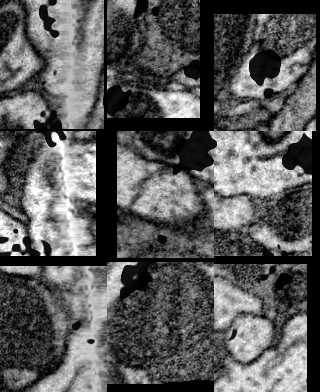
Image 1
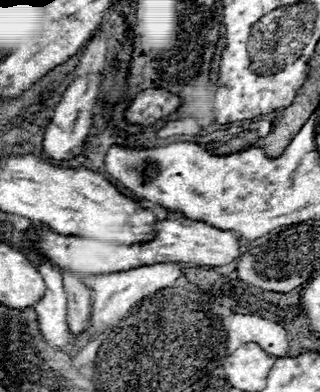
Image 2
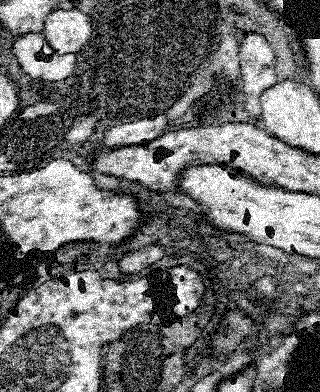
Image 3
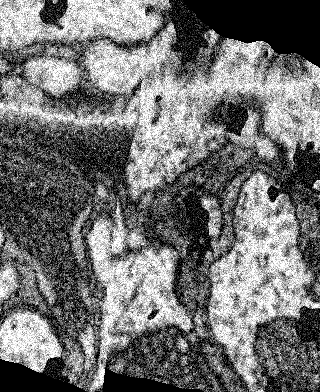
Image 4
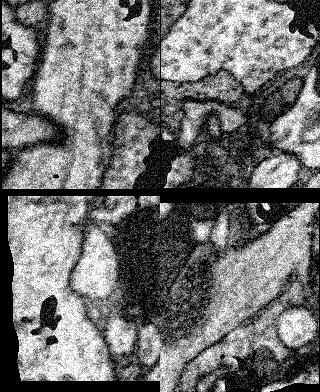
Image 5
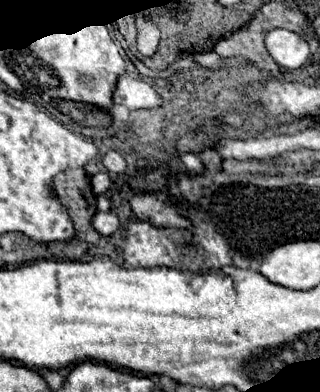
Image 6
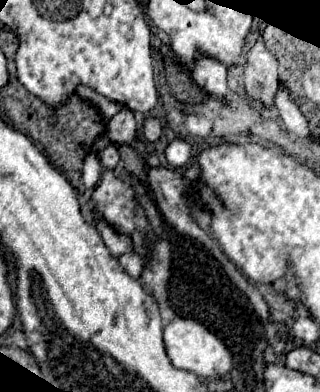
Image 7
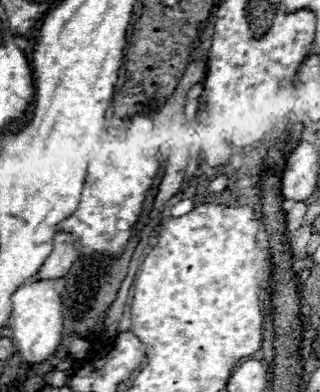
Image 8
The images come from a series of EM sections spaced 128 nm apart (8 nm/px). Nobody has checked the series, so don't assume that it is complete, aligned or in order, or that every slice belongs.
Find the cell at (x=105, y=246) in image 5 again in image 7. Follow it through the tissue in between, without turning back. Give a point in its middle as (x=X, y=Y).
(x=191, y=346)

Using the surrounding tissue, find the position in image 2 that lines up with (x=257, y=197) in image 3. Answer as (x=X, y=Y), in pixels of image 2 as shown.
(x=54, y=205)

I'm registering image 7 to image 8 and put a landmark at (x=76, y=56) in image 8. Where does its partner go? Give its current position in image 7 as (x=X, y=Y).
(x=1, y=181)

